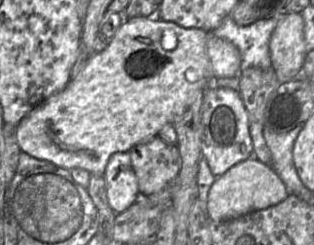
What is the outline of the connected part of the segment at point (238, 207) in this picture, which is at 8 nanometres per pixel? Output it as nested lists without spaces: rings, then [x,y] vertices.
[[[248,158],[217,177],[207,198],[206,213],[211,221],[224,221],[274,206],[289,196],[288,189],[271,165]]]

